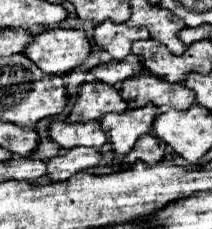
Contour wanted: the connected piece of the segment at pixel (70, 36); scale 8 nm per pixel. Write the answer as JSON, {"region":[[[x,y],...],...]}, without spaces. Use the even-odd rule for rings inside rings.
{"region":[[[51,28],[35,32],[23,54],[47,74],[67,74],[91,56],[91,44],[83,30]]]}

